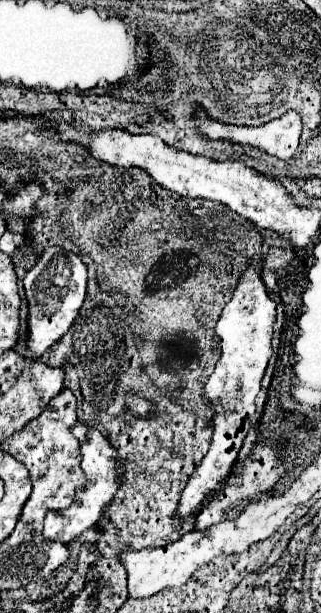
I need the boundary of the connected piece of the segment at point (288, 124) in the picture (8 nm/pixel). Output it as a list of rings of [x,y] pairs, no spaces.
[[[287,111],[283,117],[273,119],[261,127],[235,127],[235,125],[225,125],[213,119],[207,119],[205,113],[197,115],[199,121],[199,129],[209,137],[209,139],[227,139],[233,143],[241,143],[241,145],[253,145],[259,151],[265,151],[269,155],[275,155],[279,159],[291,159],[297,145],[299,145],[299,135],[301,135],[301,117],[295,111]]]

